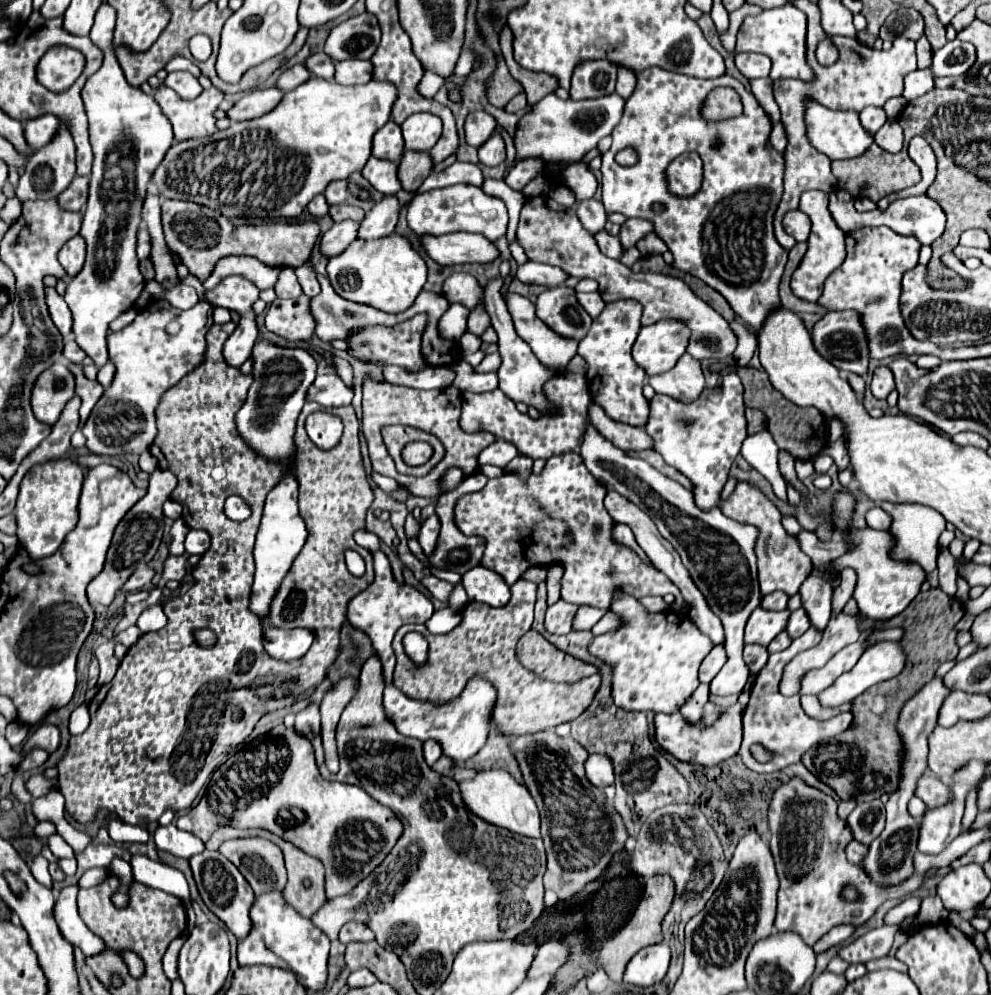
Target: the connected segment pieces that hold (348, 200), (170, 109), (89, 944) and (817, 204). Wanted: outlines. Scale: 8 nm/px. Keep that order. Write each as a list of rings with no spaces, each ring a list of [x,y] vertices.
[[[352,173],[348,179],[342,179],[342,181],[332,181],[328,187],[326,187],[326,193],[324,193],[328,205],[340,205],[340,203],[346,203],[346,205],[356,205],[356,207],[362,207],[364,211],[370,211],[380,199],[382,199],[382,193],[378,193],[364,177],[362,173]]]
[[[160,87],[154,91],[156,103],[162,107],[162,113],[170,119],[174,127],[174,141],[198,139],[216,133],[216,109],[224,99],[224,93],[216,87],[202,91],[196,99],[184,101],[172,89]]]
[[[71,885],[61,890],[56,907],[54,907],[53,915],[56,917],[56,923],[64,935],[66,941],[70,941],[74,947],[80,947],[82,953],[86,957],[92,955],[100,955],[104,953],[108,947],[106,943],[94,935],[86,923],[82,921],[80,913],[78,913],[77,895],[80,890],[79,885]]]
[[[806,191],[806,193],[802,193],[800,211],[804,211],[810,217],[810,221],[812,221],[812,233],[808,237],[808,251],[806,251],[800,267],[792,275],[792,291],[800,299],[818,301],[820,295],[822,295],[822,287],[824,287],[826,277],[834,269],[838,269],[842,265],[844,257],[846,257],[846,247],[844,247],[846,233],[842,229],[838,229],[834,217],[830,217],[830,211],[826,207],[826,195],[822,191]]]

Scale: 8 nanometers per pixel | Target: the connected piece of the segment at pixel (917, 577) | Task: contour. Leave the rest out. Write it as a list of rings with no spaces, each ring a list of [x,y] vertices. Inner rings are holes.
[[[852,529],[852,533],[844,535],[844,539],[846,541],[852,539],[854,547],[850,553],[846,553],[834,561],[834,567],[842,565],[846,569],[842,571],[840,589],[836,589],[834,599],[832,599],[832,616],[838,615],[844,609],[844,605],[846,605],[846,601],[850,601],[852,593],[858,603],[858,611],[862,611],[864,619],[888,621],[888,619],[896,617],[898,613],[902,613],[914,601],[914,597],[920,593],[920,585],[926,581],[924,569],[916,563],[898,561],[898,559],[890,557],[890,549],[896,545],[890,531]],[[856,573],[858,573],[858,577],[856,577]],[[856,579],[858,579],[858,583],[856,583]],[[854,587],[856,587],[856,591],[854,591]]]

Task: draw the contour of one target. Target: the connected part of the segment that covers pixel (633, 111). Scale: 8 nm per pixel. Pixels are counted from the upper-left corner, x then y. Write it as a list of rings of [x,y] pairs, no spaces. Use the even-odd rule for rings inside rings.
[[[650,67],[638,73],[638,83],[634,93],[626,101],[626,109],[622,121],[612,131],[612,147],[608,153],[602,155],[602,203],[606,213],[622,213],[626,217],[642,217],[654,221],[656,235],[668,245],[674,261],[672,267],[686,271],[706,285],[716,289],[720,295],[726,297],[734,313],[754,331],[762,327],[770,309],[780,305],[778,297],[778,283],[788,259],[788,253],[778,245],[774,231],[772,231],[772,217],[782,197],[782,177],[784,177],[784,155],[778,153],[768,137],[772,131],[770,117],[766,117],[764,109],[738,79],[722,75],[718,79],[696,79],[688,75],[678,75],[660,67]],[[714,85],[730,85],[744,105],[744,111],[738,117],[722,119],[722,121],[706,121],[702,117],[702,93],[710,93]],[[722,139],[724,143],[716,147],[716,141]],[[626,147],[632,147],[638,155],[638,161],[630,167],[618,165],[614,155]],[[684,151],[696,151],[704,159],[704,183],[698,195],[680,199],[668,193],[666,185],[666,167],[674,157]],[[658,203],[664,209],[654,211],[652,205]]]

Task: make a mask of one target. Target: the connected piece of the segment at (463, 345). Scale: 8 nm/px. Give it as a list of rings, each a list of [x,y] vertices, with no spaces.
[[[466,331],[466,333],[460,337],[458,345],[460,345],[460,351],[462,351],[462,355],[470,355],[470,353],[474,353],[474,351],[478,351],[478,349],[480,349],[480,345],[482,345],[482,339],[480,339],[480,337],[476,337],[474,333]]]

